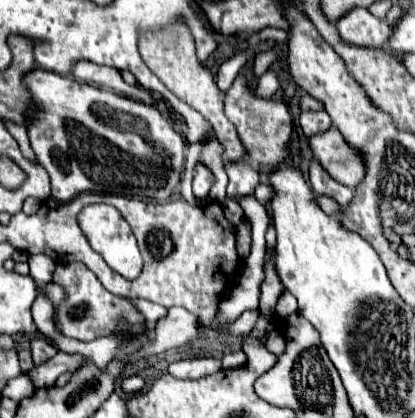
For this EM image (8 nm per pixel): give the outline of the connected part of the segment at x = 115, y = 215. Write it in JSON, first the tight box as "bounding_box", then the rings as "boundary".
{"bounding_box":[78,203,142,279],"boundary":[[[106,203],[88,205],[78,215],[78,221],[80,221],[80,227],[86,233],[90,245],[104,257],[104,261],[114,271],[118,271],[126,279],[136,279],[140,275],[140,271],[142,271],[142,255],[140,255],[140,249],[136,245],[136,237],[134,237],[130,225],[124,221],[124,217],[112,205],[106,205]]]}

